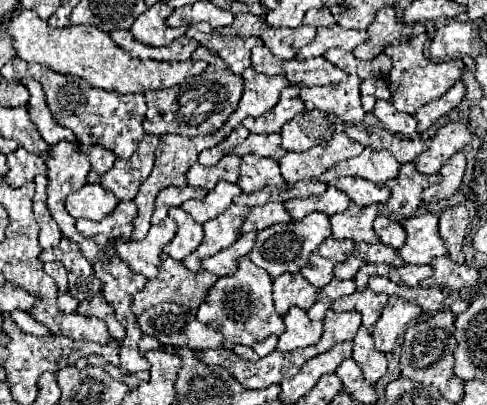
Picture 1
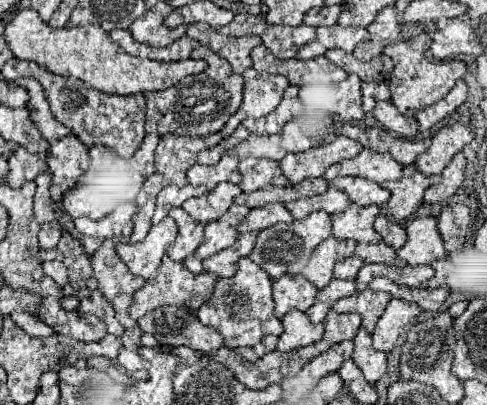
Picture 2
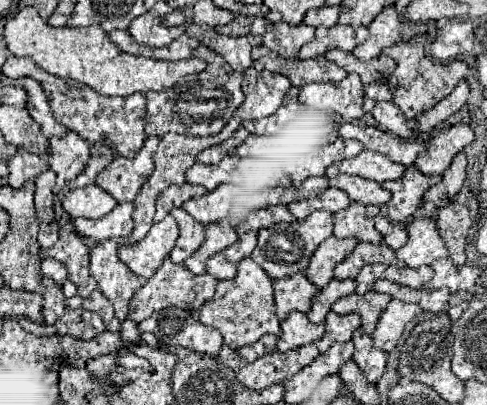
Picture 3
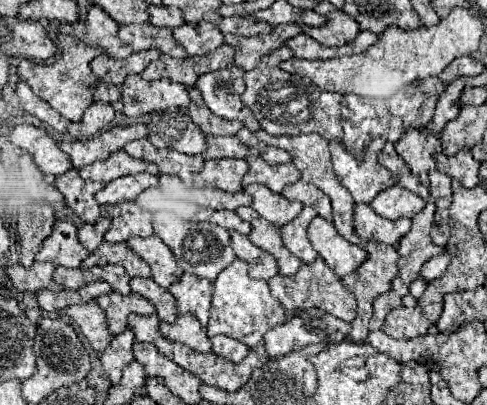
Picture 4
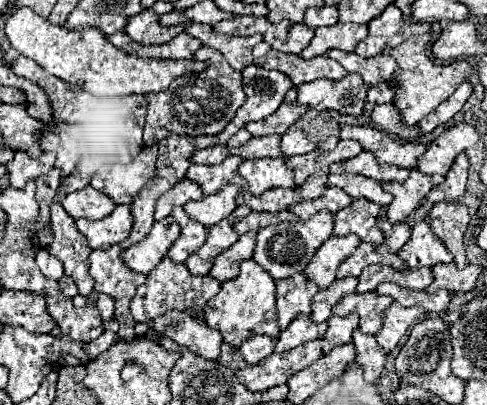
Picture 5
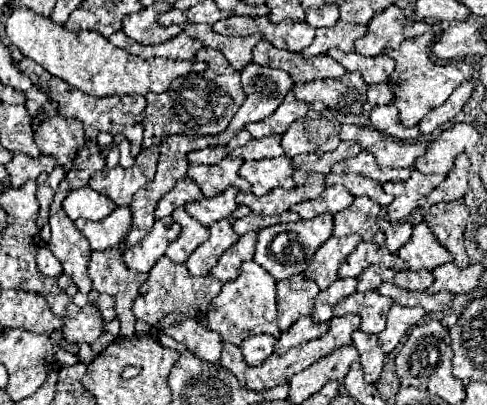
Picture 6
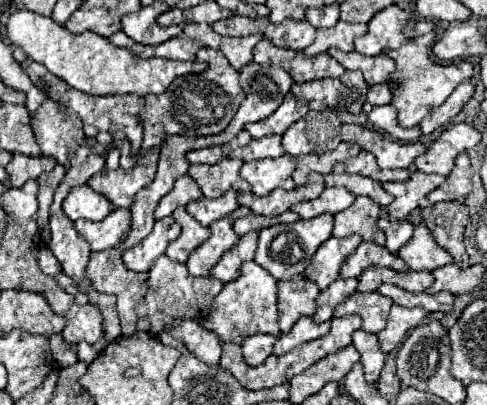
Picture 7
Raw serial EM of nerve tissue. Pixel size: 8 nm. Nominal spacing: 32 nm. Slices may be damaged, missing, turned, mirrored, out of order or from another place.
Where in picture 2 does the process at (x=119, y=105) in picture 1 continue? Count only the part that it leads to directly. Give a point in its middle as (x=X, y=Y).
(x=117, y=121)

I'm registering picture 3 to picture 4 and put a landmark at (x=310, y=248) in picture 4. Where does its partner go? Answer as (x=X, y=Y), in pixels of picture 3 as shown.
(x=176, y=248)

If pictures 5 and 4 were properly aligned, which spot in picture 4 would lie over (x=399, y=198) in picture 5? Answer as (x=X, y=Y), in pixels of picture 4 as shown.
(x=87, y=198)

